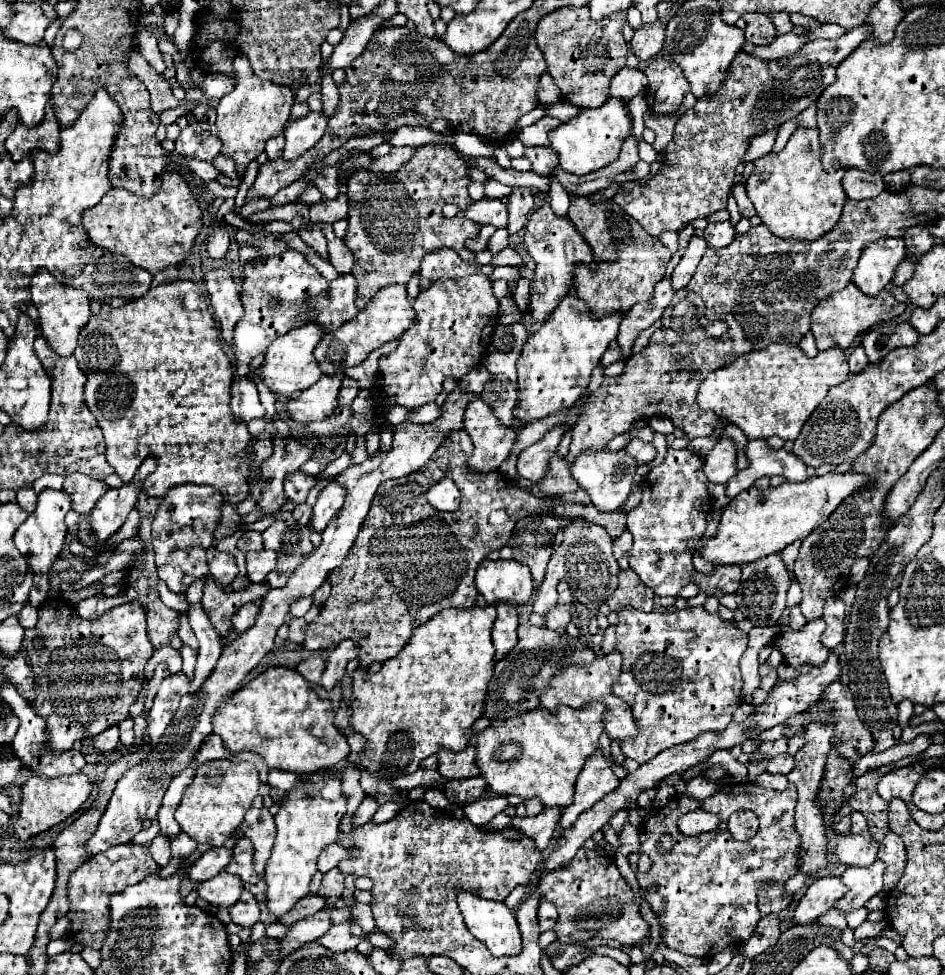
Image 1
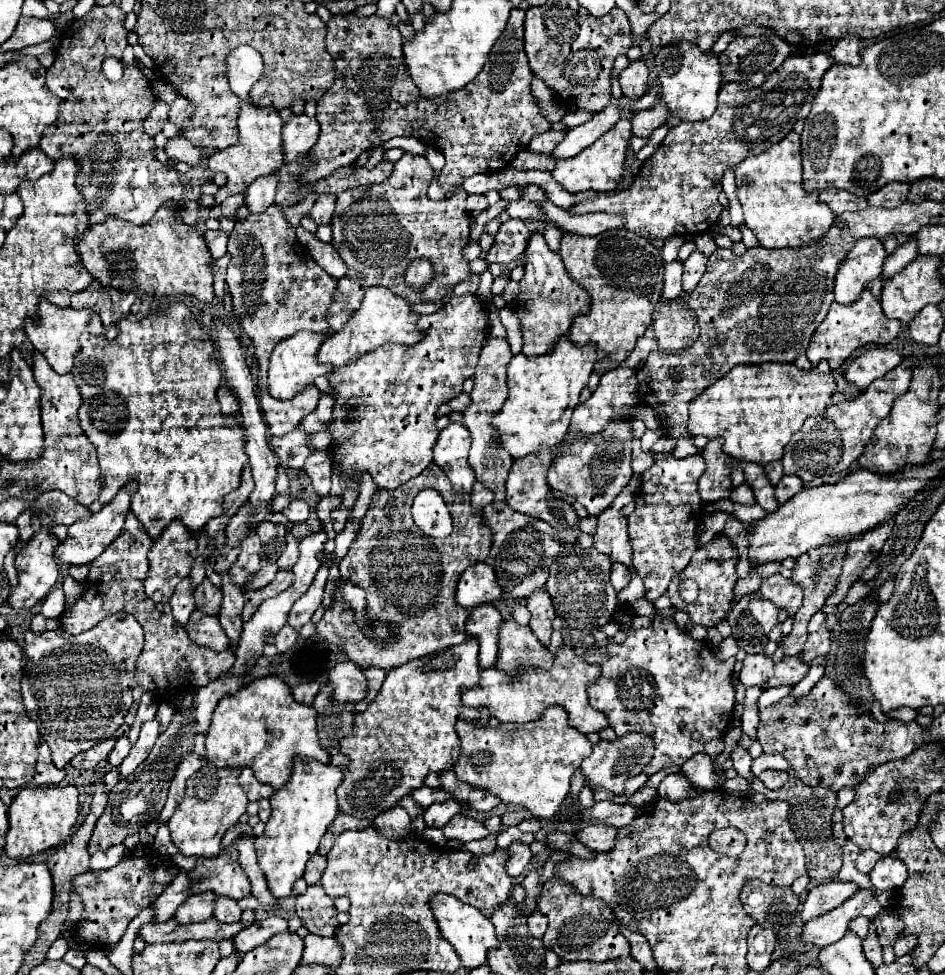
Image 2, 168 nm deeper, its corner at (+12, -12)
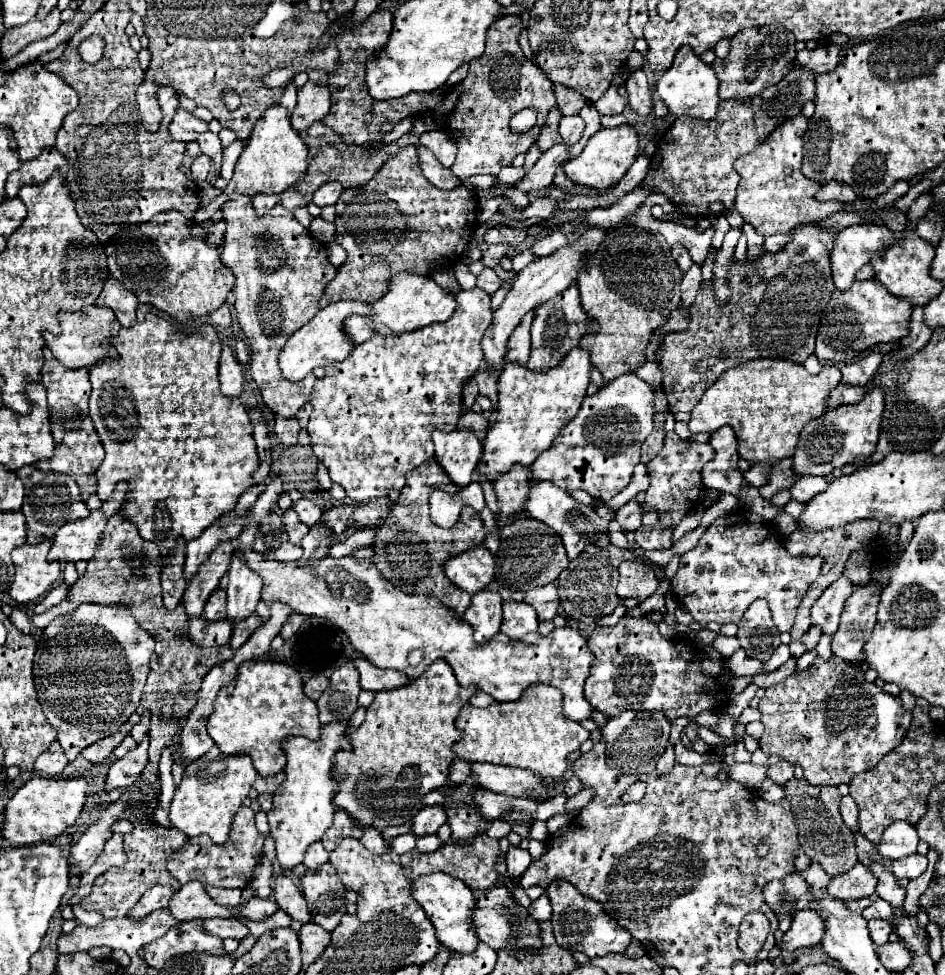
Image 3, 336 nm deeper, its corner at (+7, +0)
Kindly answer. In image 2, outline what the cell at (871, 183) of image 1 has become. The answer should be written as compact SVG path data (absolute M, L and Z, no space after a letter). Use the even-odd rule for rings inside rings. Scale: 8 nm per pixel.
M821 191L819 201L829 205L835 215L845 211L863 211L867 207L867 199L859 199L847 191Z

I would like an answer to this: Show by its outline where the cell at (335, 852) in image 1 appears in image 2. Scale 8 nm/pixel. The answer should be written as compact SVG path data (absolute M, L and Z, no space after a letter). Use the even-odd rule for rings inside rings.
M315 853L315 855L309 859L307 869L305 869L305 875L303 875L303 879L307 881L307 885L315 885L315 883L321 879L323 869L325 869L325 857L319 855L319 853Z

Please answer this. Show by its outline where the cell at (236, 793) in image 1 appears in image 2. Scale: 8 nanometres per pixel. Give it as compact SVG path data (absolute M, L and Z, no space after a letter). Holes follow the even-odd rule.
M215 765L201 767L189 781L179 809L167 821L171 841L185 857L217 857L221 853L223 835L239 821L249 803L237 777L239 769L219 769Z

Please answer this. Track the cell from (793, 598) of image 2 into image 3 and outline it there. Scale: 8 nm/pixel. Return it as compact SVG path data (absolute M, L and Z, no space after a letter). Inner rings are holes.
M734 511L716 519L700 537L698 545L680 557L680 567L672 579L672 593L680 597L696 623L706 627L716 621L738 623L754 599L766 599L778 631L790 631L796 607L804 599L810 583L822 567L820 557L792 557L784 549L782 537L760 515L750 517Z

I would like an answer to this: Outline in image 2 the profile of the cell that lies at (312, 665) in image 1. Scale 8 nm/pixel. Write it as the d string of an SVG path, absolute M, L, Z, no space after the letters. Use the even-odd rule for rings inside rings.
M301 683L301 685L297 685L297 687L293 689L295 701L299 701L299 703L303 703L303 705L311 705L317 693L319 693L319 685L317 685L317 683Z

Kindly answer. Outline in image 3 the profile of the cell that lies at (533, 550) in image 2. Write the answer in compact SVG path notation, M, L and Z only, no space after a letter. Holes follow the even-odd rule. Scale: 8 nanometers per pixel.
M524 517L500 529L500 549L496 553L496 581L502 587L526 593L536 585L552 583L566 567L568 567L568 557L564 545L558 535L550 533L546 523L540 523L538 519L532 517Z

